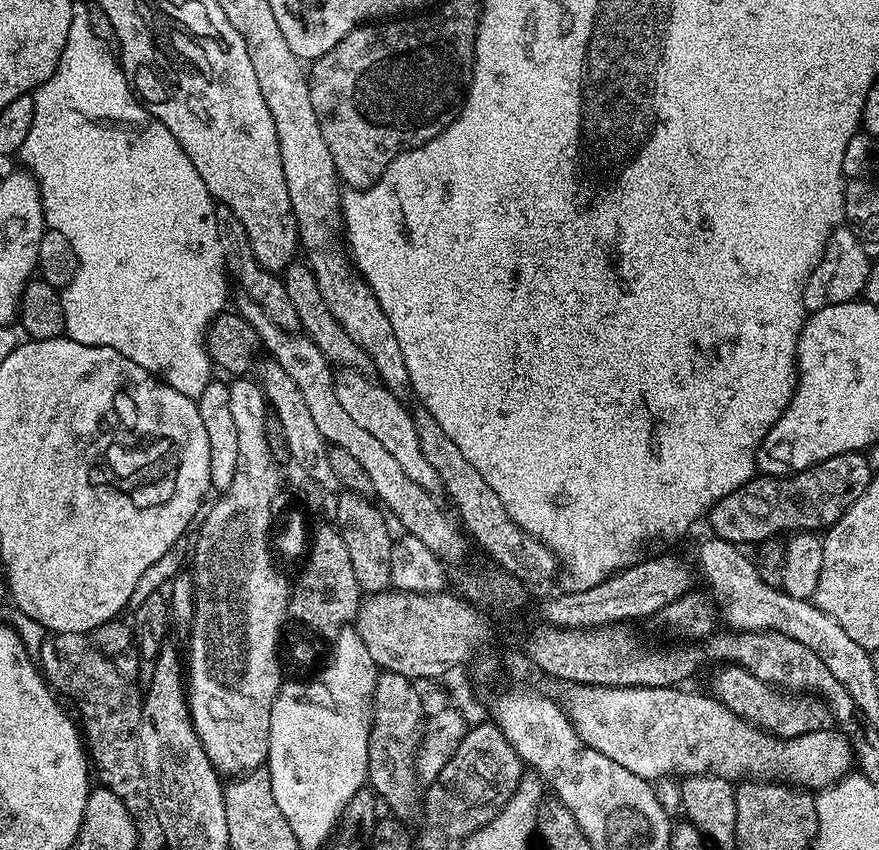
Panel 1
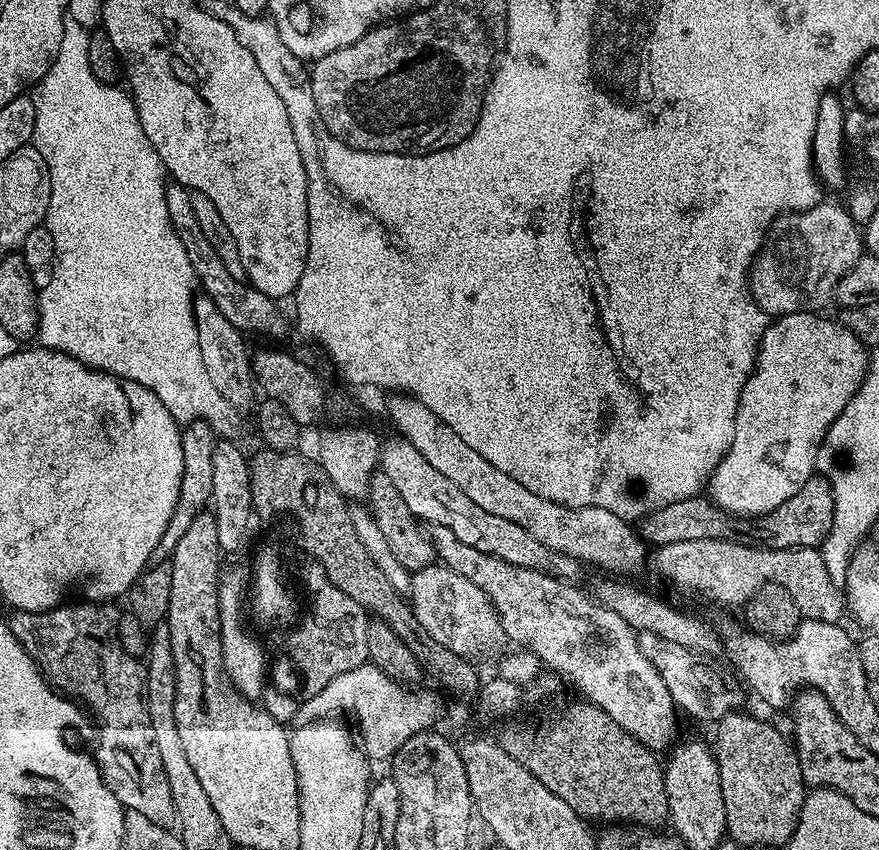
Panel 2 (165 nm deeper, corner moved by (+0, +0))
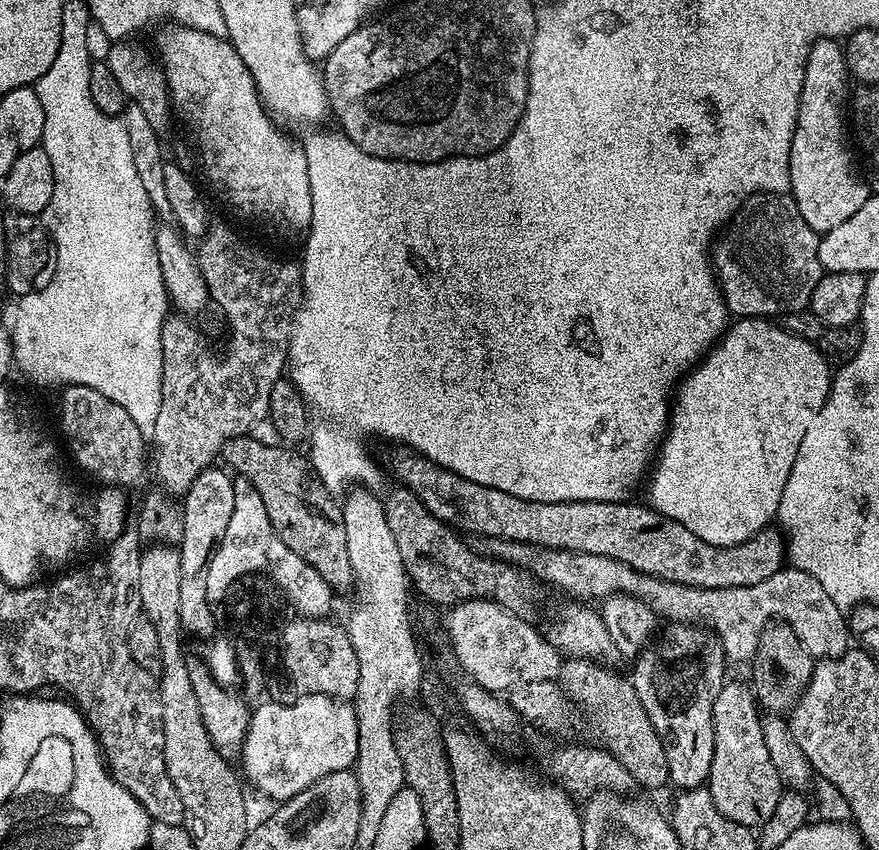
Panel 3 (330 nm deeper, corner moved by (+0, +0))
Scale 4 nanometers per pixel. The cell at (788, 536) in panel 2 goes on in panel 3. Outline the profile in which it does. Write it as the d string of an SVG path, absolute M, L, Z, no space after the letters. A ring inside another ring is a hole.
M407 446L397 447L392 456L392 472L403 487L412 491L426 506L430 514L434 514L444 524L455 526L461 533L473 532L479 538L499 538L502 540L518 540L523 544L534 544L538 548L557 548L582 554L598 554L606 558L614 558L618 562L628 564L634 570L645 572L647 576L656 576L660 580L669 580L679 584L689 584L695 588L733 588L734 586L754 586L774 573L780 571L786 560L786 540L779 527L769 526L754 534L746 542L734 546L710 546L710 542L702 542L698 534L690 534L682 522L666 520L661 512L644 504L633 502L534 502L523 500L514 494L506 494L506 490L494 490L490 486L482 486L478 482L470 482L450 470L441 468L433 460L428 460L420 453Z

